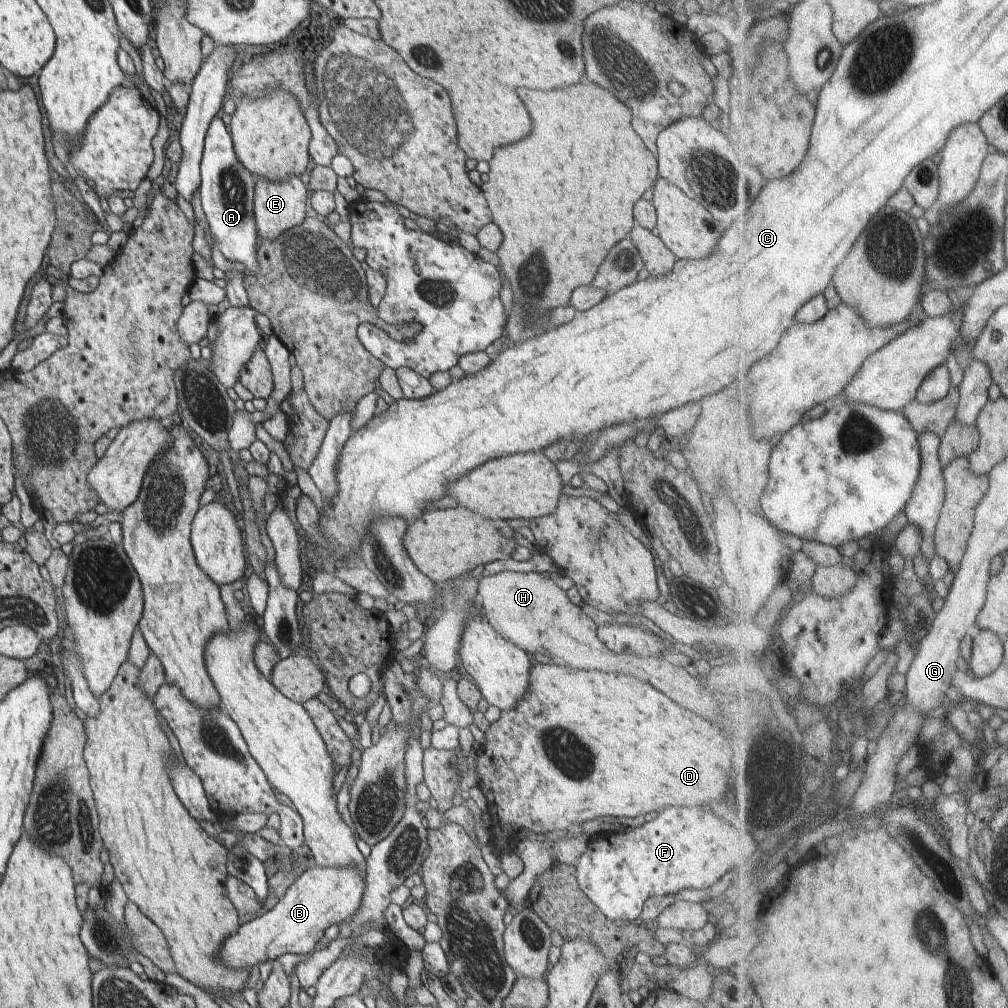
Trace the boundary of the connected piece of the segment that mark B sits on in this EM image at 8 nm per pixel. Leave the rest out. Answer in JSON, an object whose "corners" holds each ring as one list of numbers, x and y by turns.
{"corners":[[318,867,298,871,298,878,279,902,262,916,243,923,233,935,224,939,219,962,229,969,248,971,260,962,273,962,282,954,308,954,332,924,354,916,360,908,366,886,357,869]]}

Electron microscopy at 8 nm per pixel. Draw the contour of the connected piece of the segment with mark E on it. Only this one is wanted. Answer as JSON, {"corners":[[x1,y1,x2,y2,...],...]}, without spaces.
{"corners":[[290,177,285,181,269,181,258,179,255,181,253,194,253,213,257,228,258,240,274,240,289,231,297,224,302,224,306,216,306,190,308,186,302,183,300,177]]}

